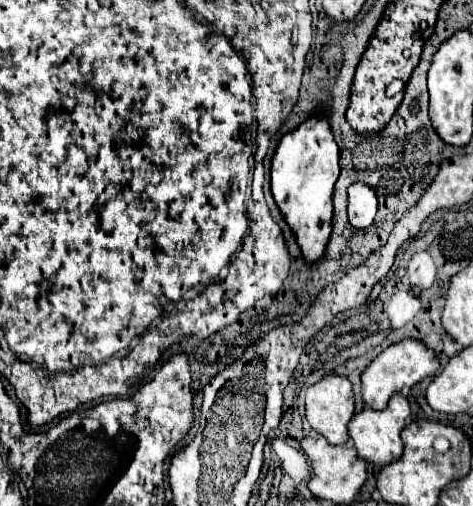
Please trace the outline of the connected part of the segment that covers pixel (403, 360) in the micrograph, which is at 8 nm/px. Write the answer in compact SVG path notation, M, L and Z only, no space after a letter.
M406 338L398 344L388 346L384 352L380 352L370 366L362 372L362 396L366 406L374 408L374 410L382 410L388 404L388 398L394 392L400 392L404 386L414 386L416 382L420 382L426 376L436 374L440 368L440 360L438 354L434 350L430 350L422 340L416 338Z

